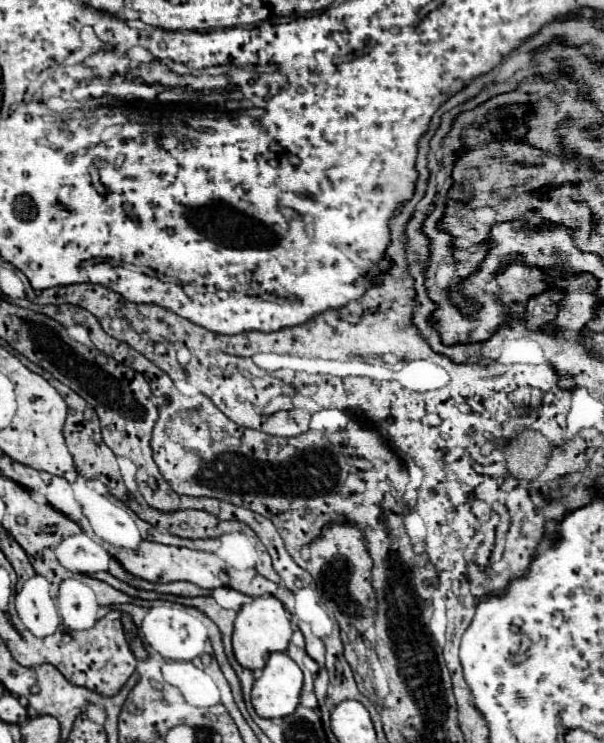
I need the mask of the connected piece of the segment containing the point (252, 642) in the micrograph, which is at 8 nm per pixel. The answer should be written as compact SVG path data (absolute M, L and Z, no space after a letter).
M261 595L255 597L251 603L243 605L237 613L235 619L235 631L233 631L233 653L235 659L245 667L245 669L263 669L269 655L273 651L285 651L289 641L291 641L293 629L287 617L287 611L279 599L273 595Z

